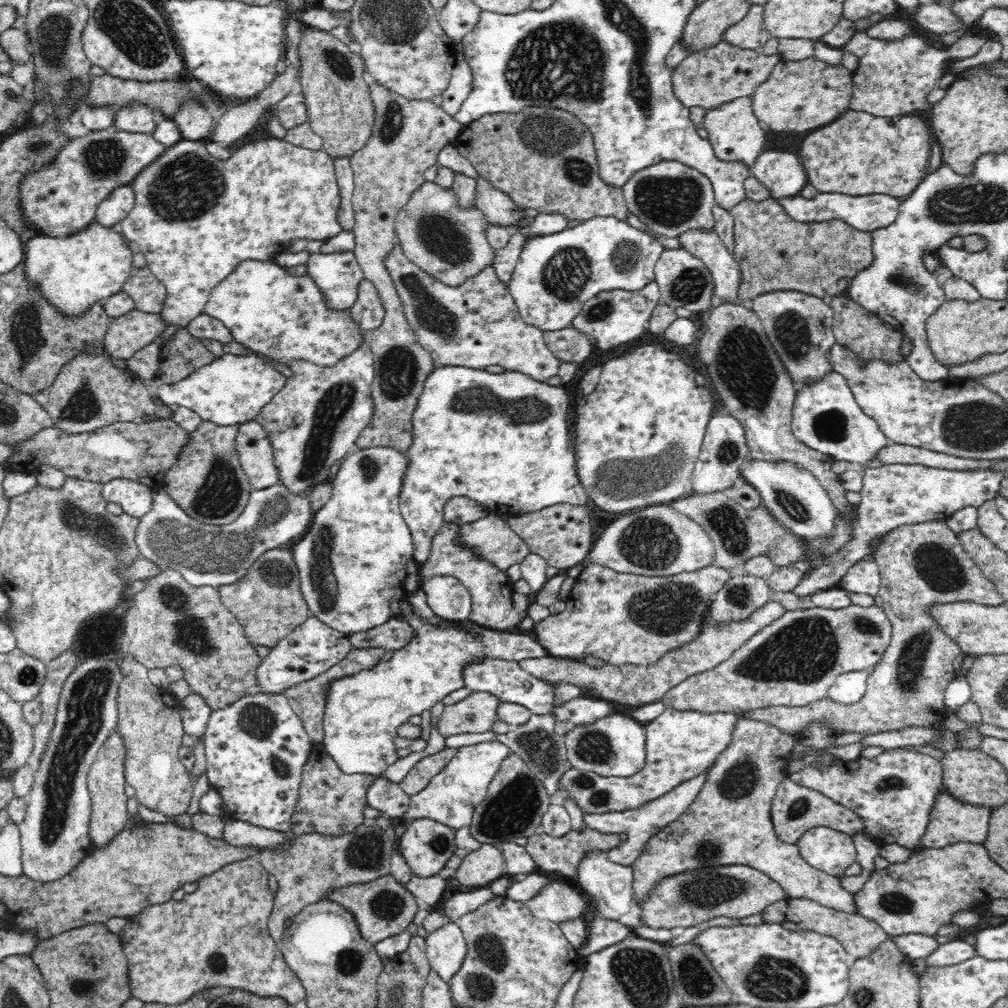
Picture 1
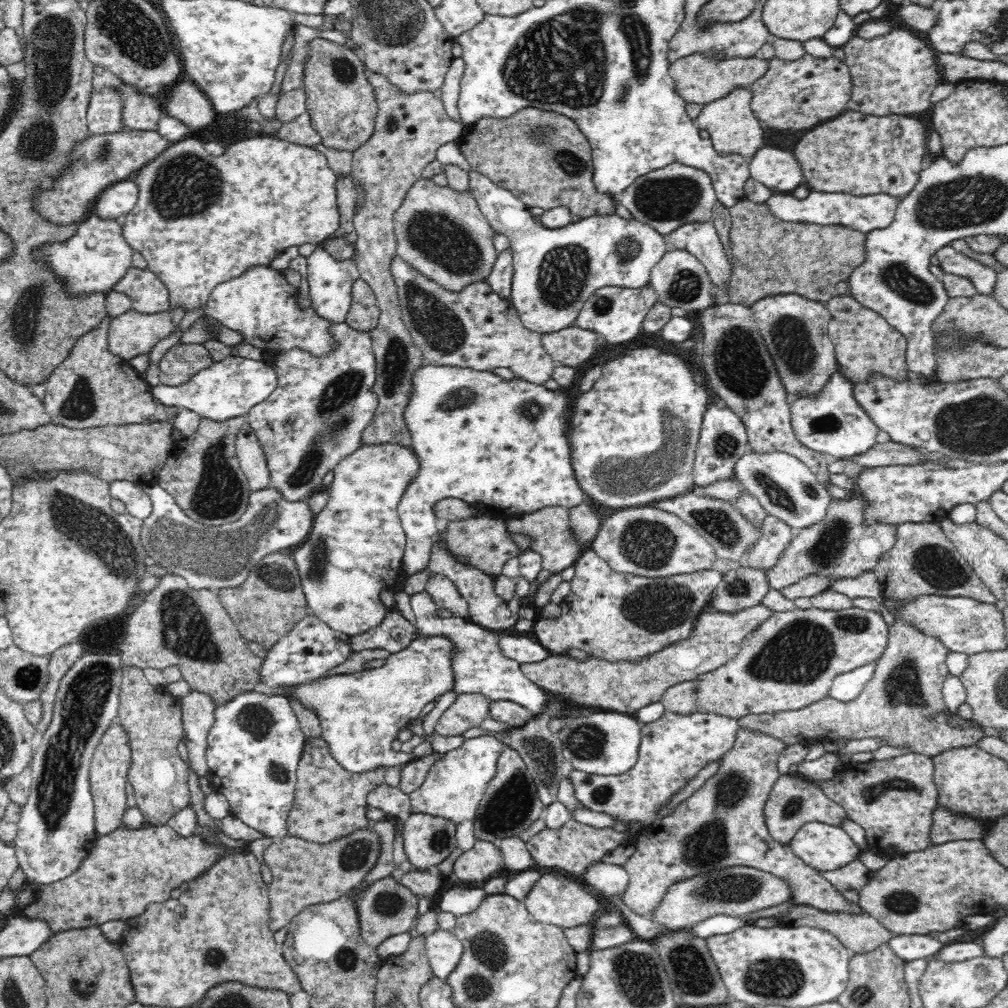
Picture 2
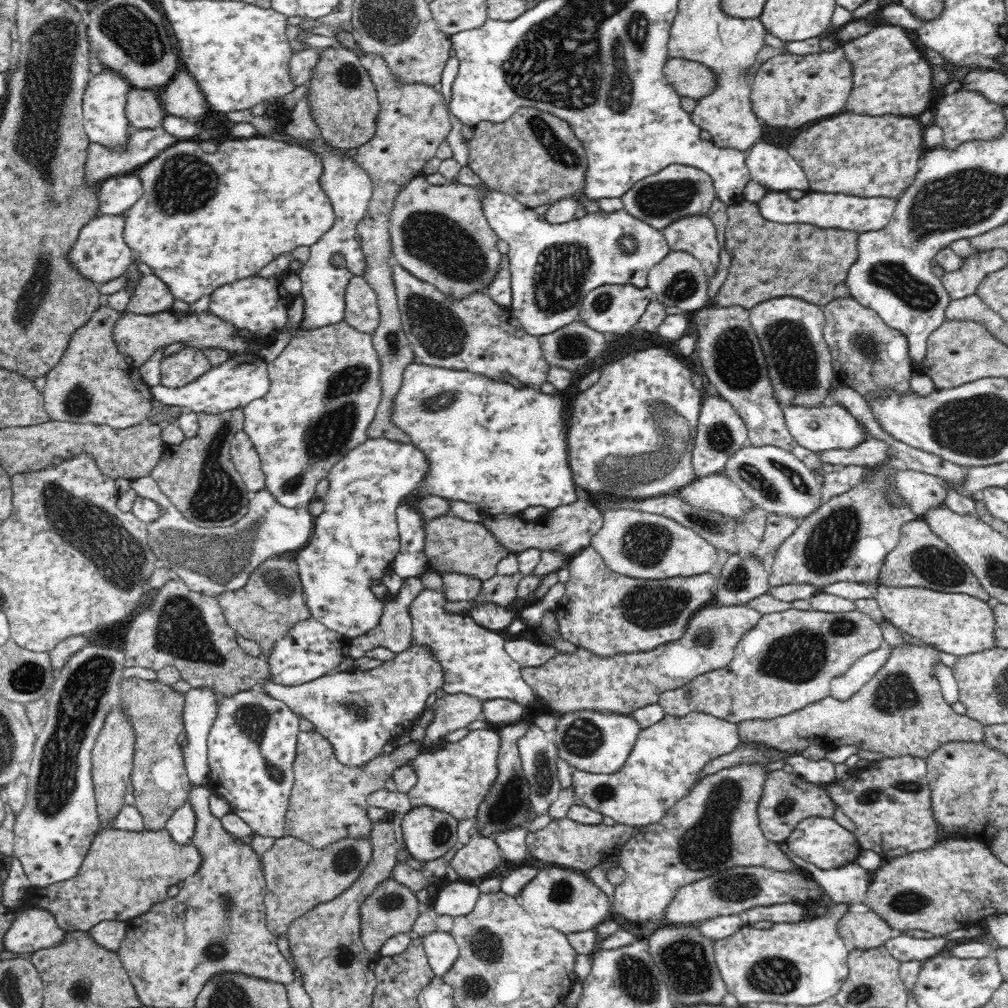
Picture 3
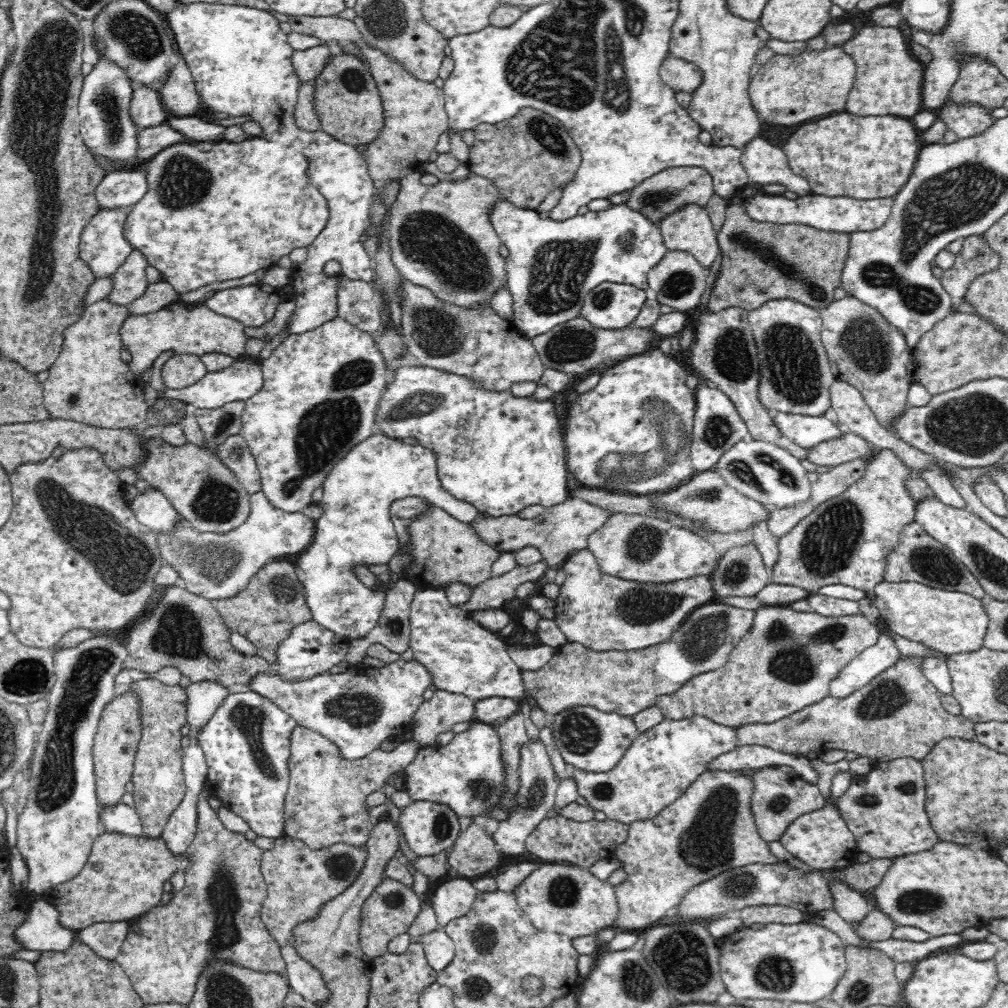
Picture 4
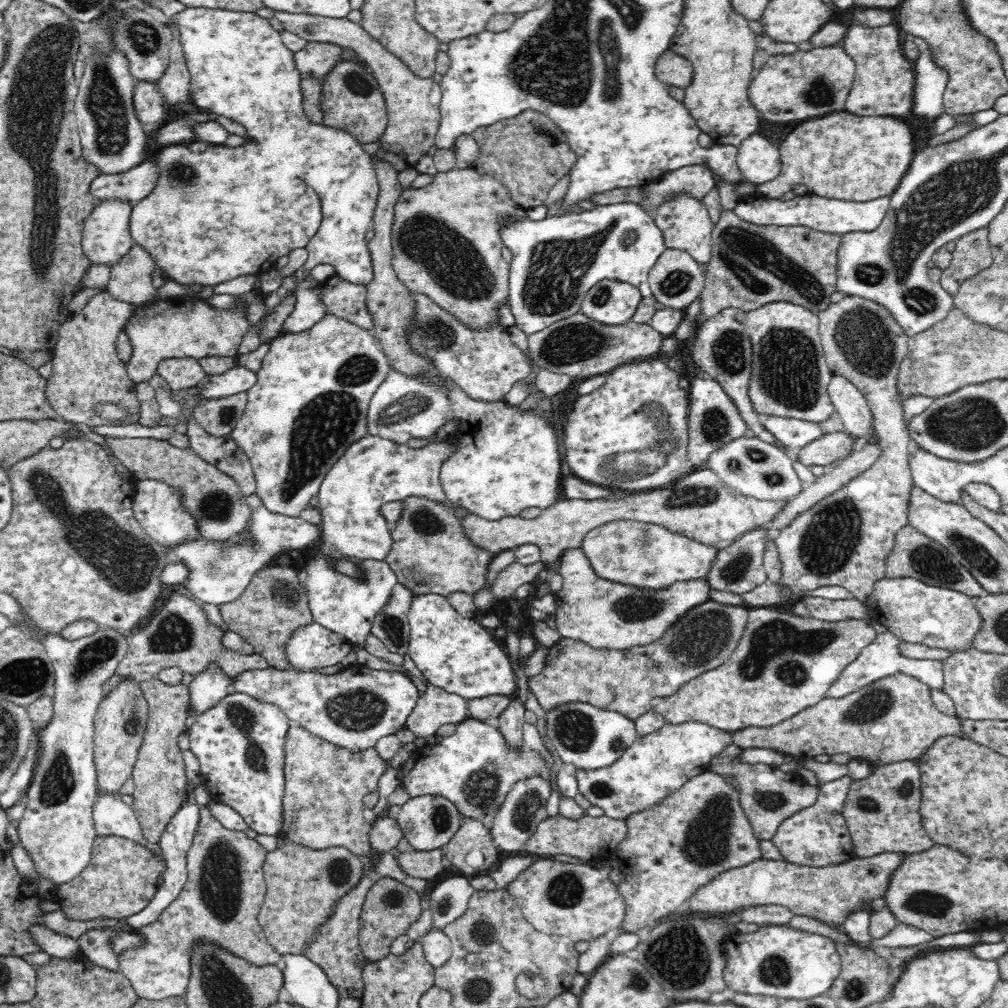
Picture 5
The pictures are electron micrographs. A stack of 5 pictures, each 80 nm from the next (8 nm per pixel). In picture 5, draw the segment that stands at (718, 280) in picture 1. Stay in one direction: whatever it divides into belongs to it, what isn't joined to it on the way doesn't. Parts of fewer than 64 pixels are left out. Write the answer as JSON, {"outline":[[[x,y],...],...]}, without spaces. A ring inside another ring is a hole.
{"outline":[[[680,193],[673,201],[660,205],[652,215],[662,231],[667,249],[685,250],[703,266],[710,262],[713,254],[711,232],[714,224],[702,202],[690,197],[690,195]]]}

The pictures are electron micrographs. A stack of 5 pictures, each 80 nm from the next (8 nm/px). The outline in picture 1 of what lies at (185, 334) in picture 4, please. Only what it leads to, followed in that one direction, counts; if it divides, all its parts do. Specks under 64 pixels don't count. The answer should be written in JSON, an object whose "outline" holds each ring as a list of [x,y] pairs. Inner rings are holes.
{"outline":[[[131,310],[110,320],[104,341],[106,352],[112,357],[128,360],[154,342],[164,329],[160,314]]]}

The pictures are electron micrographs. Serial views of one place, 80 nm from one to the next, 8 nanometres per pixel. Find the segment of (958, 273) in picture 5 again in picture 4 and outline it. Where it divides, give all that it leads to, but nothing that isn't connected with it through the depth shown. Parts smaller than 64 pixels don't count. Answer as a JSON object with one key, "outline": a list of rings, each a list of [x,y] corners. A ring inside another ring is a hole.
{"outline":[[[982,235],[966,237],[954,266],[942,273],[941,283],[953,301],[964,299],[972,281],[996,270],[1000,261],[1001,256],[988,246]]]}

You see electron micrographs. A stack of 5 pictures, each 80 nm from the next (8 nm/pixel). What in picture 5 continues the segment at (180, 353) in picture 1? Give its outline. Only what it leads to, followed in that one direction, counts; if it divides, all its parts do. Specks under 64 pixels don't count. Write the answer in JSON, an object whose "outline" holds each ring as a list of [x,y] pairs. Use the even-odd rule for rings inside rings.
{"outline":[[[190,357],[162,360],[157,370],[172,391],[196,387],[206,376],[198,359]]]}

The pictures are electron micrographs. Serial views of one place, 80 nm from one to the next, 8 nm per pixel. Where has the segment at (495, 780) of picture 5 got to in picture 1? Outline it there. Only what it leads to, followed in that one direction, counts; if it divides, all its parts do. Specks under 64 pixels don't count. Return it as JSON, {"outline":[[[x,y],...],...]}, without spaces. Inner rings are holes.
{"outline":[[[418,620],[414,626],[416,636],[404,648],[395,650],[393,656],[378,663],[370,670],[357,672],[355,675],[344,677],[330,683],[327,692],[327,703],[323,718],[325,737],[324,749],[331,756],[344,774],[368,774],[380,776],[398,760],[394,738],[397,736],[399,725],[407,722],[414,714],[422,714],[454,690],[465,686],[465,668],[472,663],[484,659],[498,659],[519,662],[523,658],[540,658],[546,656],[546,649],[532,636],[521,632],[494,631],[477,623],[466,621],[462,624],[432,626]],[[501,740],[460,747],[456,756],[432,778],[428,786],[411,796],[410,808],[402,816],[403,824],[409,825],[424,818],[442,823],[454,831],[470,827],[475,806],[484,800],[490,781],[511,753]]]}

